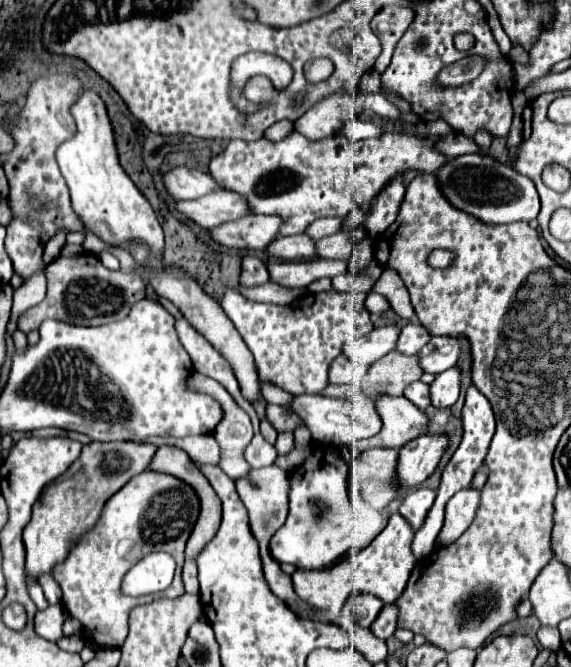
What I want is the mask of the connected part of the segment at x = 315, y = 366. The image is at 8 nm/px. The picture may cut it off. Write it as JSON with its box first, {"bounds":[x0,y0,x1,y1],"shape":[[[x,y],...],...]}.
{"bounds":[221,290,373,396],"shape":[[[227,290],[221,298],[221,308],[251,350],[261,384],[271,382],[299,396],[319,394],[329,386],[329,366],[343,352],[347,334],[359,338],[373,330],[363,300],[365,294],[329,290],[321,294],[307,292],[291,306],[279,306],[247,300],[237,290]]]}

